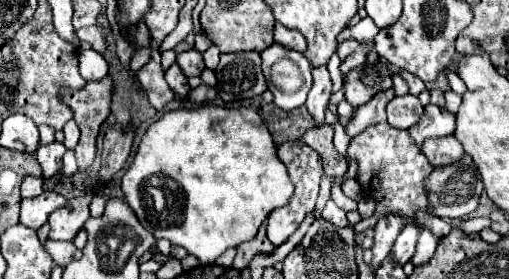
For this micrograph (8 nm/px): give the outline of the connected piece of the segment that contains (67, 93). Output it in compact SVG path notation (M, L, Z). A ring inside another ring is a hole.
M108 76L100 82L88 82L82 90L62 90L62 98L74 110L74 120L80 128L80 140L76 146L80 170L88 170L94 160L100 124L110 114L110 96L112 80Z

